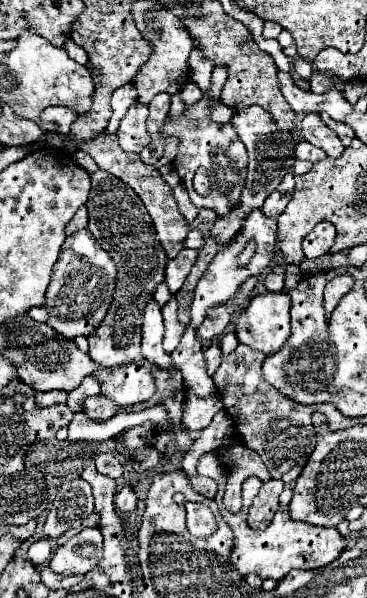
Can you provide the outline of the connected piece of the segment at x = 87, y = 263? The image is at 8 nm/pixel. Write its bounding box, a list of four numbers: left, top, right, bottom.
[46,230,116,340]

